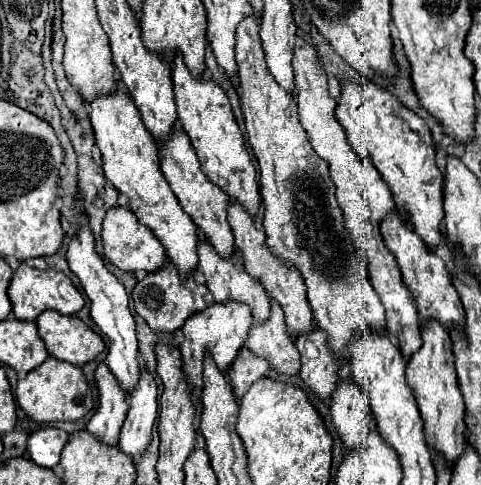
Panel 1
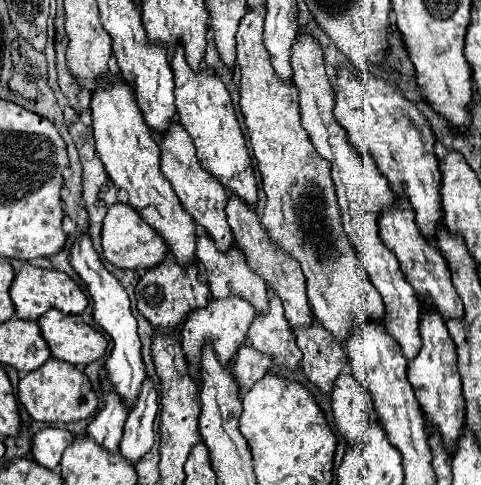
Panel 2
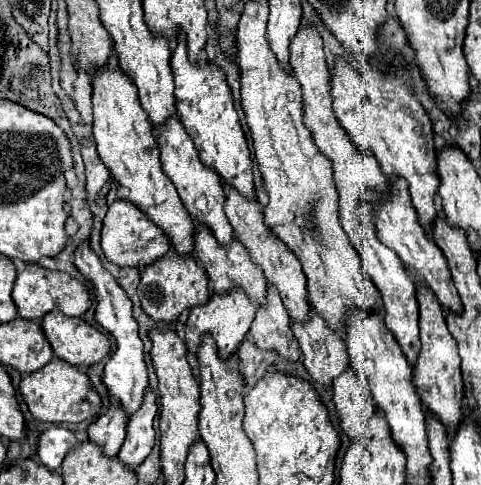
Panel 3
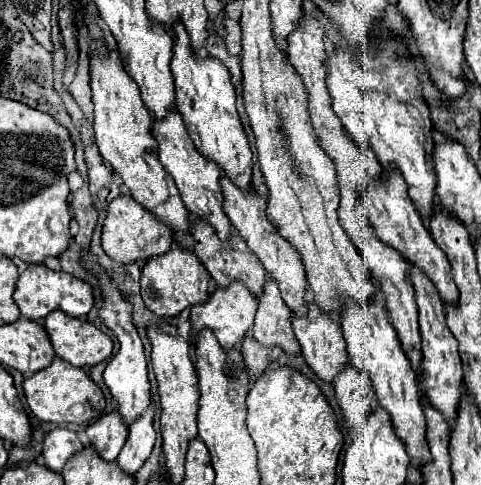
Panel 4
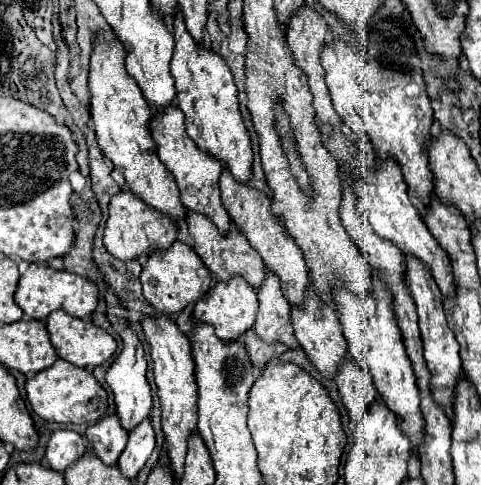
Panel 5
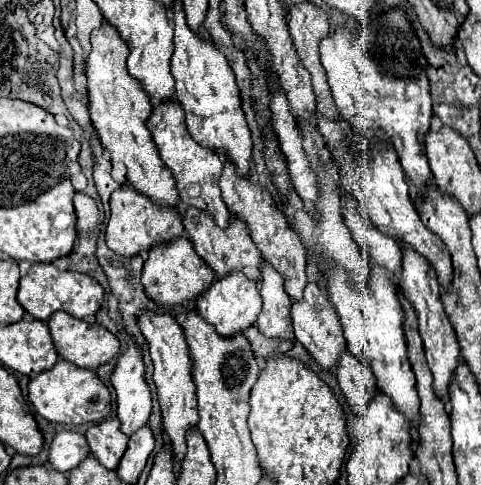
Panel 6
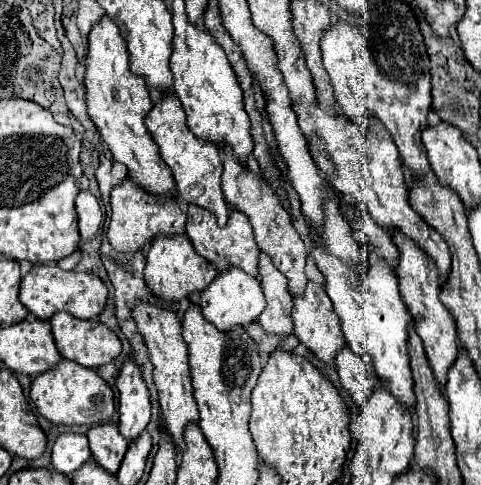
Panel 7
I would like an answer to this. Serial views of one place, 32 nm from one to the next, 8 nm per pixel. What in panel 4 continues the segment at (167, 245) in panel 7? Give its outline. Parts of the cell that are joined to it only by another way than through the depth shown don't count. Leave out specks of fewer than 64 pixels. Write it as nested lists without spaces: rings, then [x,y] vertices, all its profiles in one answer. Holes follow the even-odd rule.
[[[172,244],[172,248],[164,256],[154,256],[148,260],[142,268],[140,278],[140,294],[144,304],[156,314],[156,316],[176,316],[184,308],[194,306],[198,302],[204,302],[208,298],[208,286],[210,276],[208,270],[200,264],[196,254],[188,248],[182,248],[180,244]]]

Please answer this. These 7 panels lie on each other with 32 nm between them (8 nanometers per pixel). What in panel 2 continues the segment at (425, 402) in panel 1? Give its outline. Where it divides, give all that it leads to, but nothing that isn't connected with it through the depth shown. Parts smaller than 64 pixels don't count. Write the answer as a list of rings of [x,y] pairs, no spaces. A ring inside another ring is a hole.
[[[422,312],[420,318],[420,336],[422,336],[422,348],[418,356],[408,364],[408,380],[414,386],[416,398],[422,406],[422,412],[426,416],[426,424],[436,424],[444,446],[448,452],[456,448],[456,440],[464,428],[464,398],[462,398],[462,380],[458,374],[458,360],[456,360],[456,344],[450,338],[446,324],[436,316],[436,312]]]

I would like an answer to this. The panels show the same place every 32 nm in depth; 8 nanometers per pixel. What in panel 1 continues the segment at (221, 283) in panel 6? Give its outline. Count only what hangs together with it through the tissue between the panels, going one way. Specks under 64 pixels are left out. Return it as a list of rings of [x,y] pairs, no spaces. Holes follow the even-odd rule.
[[[228,300],[224,304],[220,302],[214,302],[210,304],[206,310],[202,312],[196,312],[192,314],[186,324],[182,326],[182,332],[184,332],[184,342],[180,346],[180,352],[182,352],[182,368],[184,368],[184,374],[188,378],[188,382],[194,386],[194,390],[198,392],[200,390],[200,380],[202,380],[202,360],[204,360],[204,352],[210,350],[216,364],[220,366],[220,370],[226,370],[230,366],[230,362],[236,358],[238,350],[242,348],[246,336],[248,336],[248,330],[252,326],[252,314],[250,314],[250,308],[246,304],[240,304],[236,300]]]

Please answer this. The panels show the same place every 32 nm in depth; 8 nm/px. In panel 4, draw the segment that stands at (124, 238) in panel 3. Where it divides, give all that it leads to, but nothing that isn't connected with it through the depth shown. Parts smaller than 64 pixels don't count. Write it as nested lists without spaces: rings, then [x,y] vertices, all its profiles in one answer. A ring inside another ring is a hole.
[[[120,194],[118,198],[110,202],[108,214],[104,220],[104,228],[102,228],[102,248],[112,260],[122,262],[122,264],[148,260],[152,256],[168,252],[172,242],[174,242],[172,228],[156,220],[156,216],[152,216],[152,212],[148,212],[142,204],[132,200],[132,196]]]

